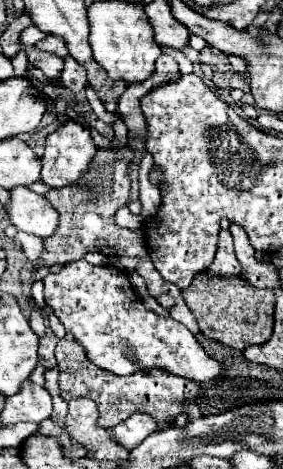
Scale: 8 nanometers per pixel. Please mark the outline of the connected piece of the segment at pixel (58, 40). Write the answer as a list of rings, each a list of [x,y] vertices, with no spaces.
[[[48,35],[48,37],[42,39],[40,43],[36,43],[36,47],[42,49],[42,51],[60,55],[60,57],[66,57],[66,55],[68,55],[68,49],[66,49],[66,45],[64,45],[64,39],[62,39],[62,37],[56,37],[56,35]]]

